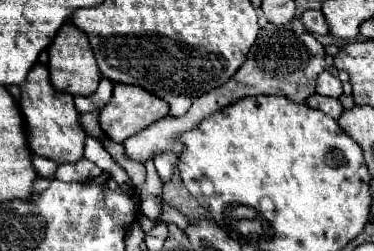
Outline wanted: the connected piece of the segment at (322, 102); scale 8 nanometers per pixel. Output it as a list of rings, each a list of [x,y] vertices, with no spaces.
[[[311,95],[307,101],[305,101],[309,107],[313,109],[319,109],[323,113],[327,113],[329,117],[333,119],[339,119],[339,115],[343,113],[343,105],[339,103],[339,99],[333,99],[333,97],[325,97],[325,95]]]

